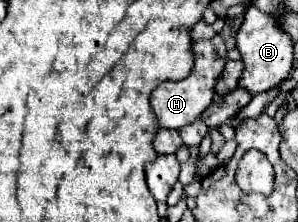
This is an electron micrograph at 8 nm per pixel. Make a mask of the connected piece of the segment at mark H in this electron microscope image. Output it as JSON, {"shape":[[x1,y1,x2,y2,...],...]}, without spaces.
{"shape":[[216,33,212,39,194,41,194,71,182,81,162,83,152,93,150,103,152,103,152,109,154,109,156,117,158,117,160,127,180,129,180,127,200,119,200,115,212,105,212,101,216,97,216,89,214,87,216,87,218,79,222,77,226,61,228,61,228,49,226,49,224,39,222,39,220,33]]}

